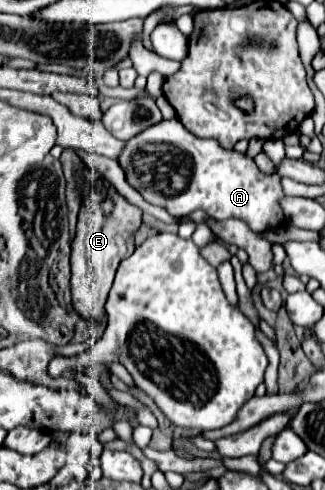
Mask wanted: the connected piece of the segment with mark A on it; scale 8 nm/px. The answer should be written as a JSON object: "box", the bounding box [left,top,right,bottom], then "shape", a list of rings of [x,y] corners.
{"box":[119,118,287,232],"shape":[[[177,118],[163,120],[137,138],[131,138],[123,150],[123,158],[119,158],[119,164],[123,166],[127,174],[127,182],[151,204],[163,206],[173,216],[187,216],[195,210],[205,210],[209,216],[217,220],[227,218],[243,218],[255,232],[265,232],[279,228],[287,222],[285,212],[281,208],[281,200],[285,198],[285,192],[281,188],[281,176],[279,174],[265,174],[257,168],[253,158],[249,158],[243,152],[225,150],[217,140],[205,140],[193,136],[189,130],[183,128],[183,124]]]}

